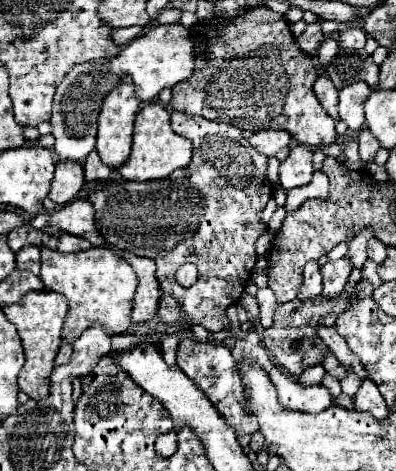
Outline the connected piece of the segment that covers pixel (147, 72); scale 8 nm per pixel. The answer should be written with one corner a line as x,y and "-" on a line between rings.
180,23
170,25
156,25
146,35
136,37
118,57
112,59
98,59
78,63
70,69
70,75
62,79
56,87
56,95
52,101
52,135
56,139
54,151
60,159
70,161
84,161
88,153
96,145
96,127
98,127
98,113
102,101
110,89
116,89
120,81
128,75
136,87
136,97
140,103
154,101
158,93
166,87
174,87
180,81
186,81
194,71
194,41
188,35
188,29

